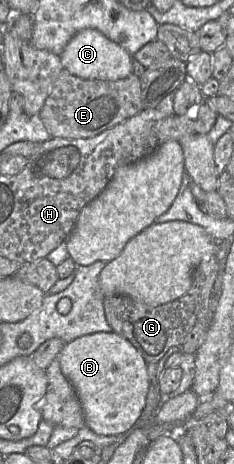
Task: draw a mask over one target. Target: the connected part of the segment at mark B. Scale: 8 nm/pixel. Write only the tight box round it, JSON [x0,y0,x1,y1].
[58,332,149,436]

